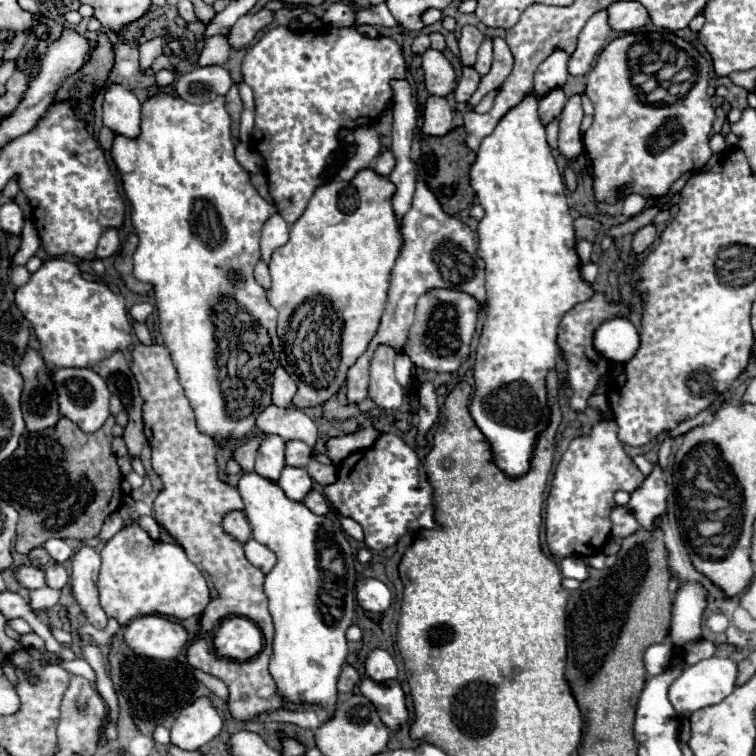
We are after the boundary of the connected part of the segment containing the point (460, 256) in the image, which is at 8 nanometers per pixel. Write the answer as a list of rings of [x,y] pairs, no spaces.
[[[417,178],[417,190],[413,196],[411,210],[401,220],[401,234],[403,234],[403,248],[395,262],[395,268],[391,272],[391,288],[389,288],[389,300],[387,308],[381,318],[381,326],[371,340],[369,348],[357,358],[357,362],[347,370],[347,400],[351,404],[357,404],[367,398],[369,388],[369,362],[373,358],[373,352],[377,346],[391,346],[393,350],[401,352],[407,344],[409,328],[415,316],[415,304],[421,294],[433,288],[453,288],[467,292],[479,300],[479,304],[485,302],[485,266],[483,260],[477,258],[477,244],[475,234],[469,226],[465,226],[455,216],[449,216],[443,212],[439,200],[431,192],[429,184],[421,178]]]

